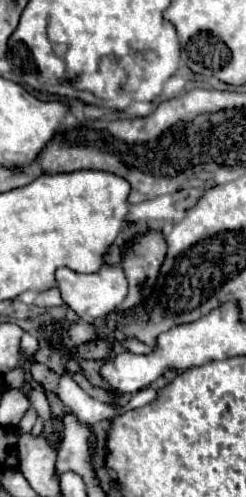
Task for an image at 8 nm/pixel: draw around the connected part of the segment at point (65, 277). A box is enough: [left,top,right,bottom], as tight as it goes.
[55,266,127,320]

